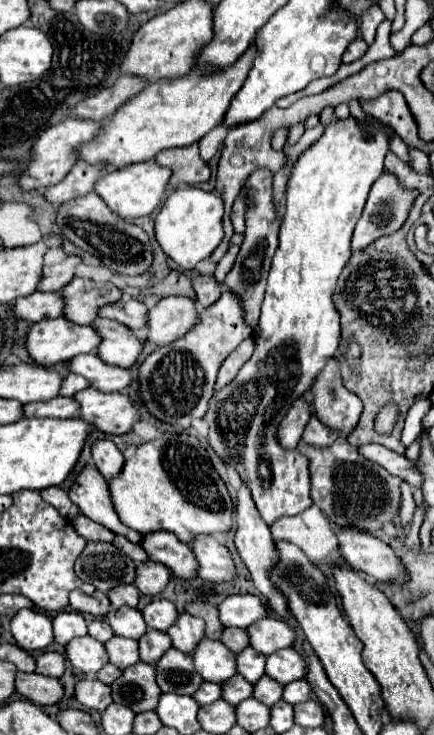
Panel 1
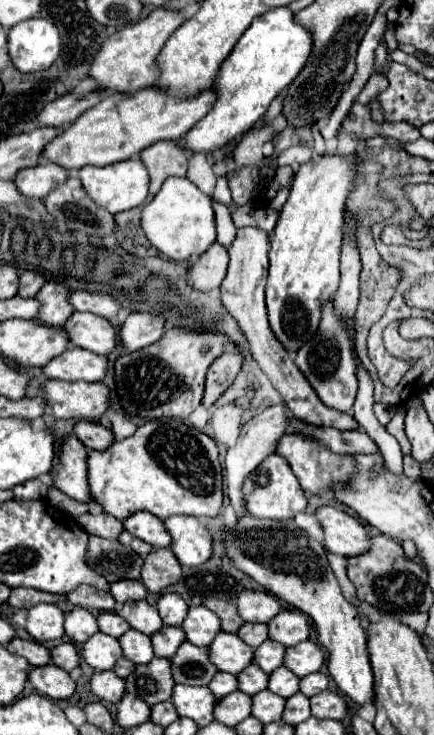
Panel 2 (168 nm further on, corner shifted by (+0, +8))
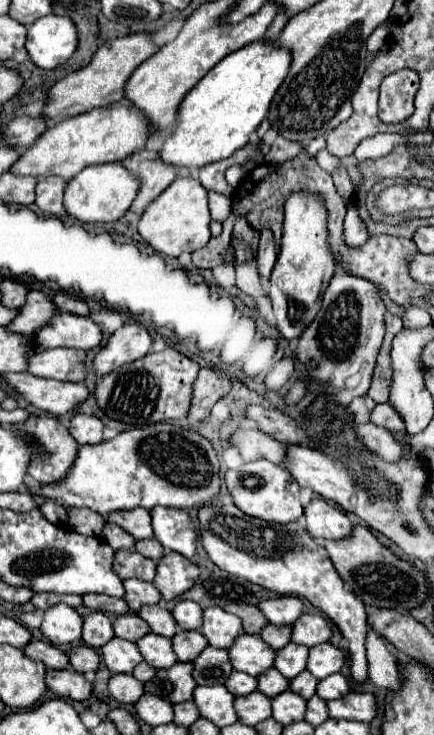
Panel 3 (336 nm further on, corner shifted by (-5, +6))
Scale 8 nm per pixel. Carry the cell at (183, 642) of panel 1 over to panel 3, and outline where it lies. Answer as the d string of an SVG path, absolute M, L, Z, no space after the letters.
M219 606L203 610L201 634L205 634L209 646L229 648L241 632L243 632L241 630L241 620L235 614L229 614L229 612L221 610Z

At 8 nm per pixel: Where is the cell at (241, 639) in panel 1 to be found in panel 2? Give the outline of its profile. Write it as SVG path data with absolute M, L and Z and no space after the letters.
M244 624L238 636L252 648L258 648L264 640L268 640L268 626L266 624Z

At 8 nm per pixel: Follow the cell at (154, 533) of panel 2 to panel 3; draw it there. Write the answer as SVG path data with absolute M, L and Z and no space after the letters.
M143 508L113 512L113 514L109 514L107 520L117 524L117 526L121 526L123 530L127 530L135 540L153 538L153 526L151 526L149 512L143 510Z

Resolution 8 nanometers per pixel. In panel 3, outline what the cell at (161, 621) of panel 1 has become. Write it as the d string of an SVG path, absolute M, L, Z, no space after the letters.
M179 600L171 610L175 622L183 630L199 630L201 628L201 606L191 600Z

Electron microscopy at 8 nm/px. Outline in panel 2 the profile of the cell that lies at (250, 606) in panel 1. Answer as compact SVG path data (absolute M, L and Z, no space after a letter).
M258 590L240 592L236 606L246 622L270 622L282 610L282 604L276 596Z

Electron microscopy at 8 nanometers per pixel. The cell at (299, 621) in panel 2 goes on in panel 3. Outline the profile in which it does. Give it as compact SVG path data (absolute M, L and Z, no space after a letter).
M301 614L293 624L293 638L291 642L303 644L307 648L327 642L331 638L331 622L323 614Z

